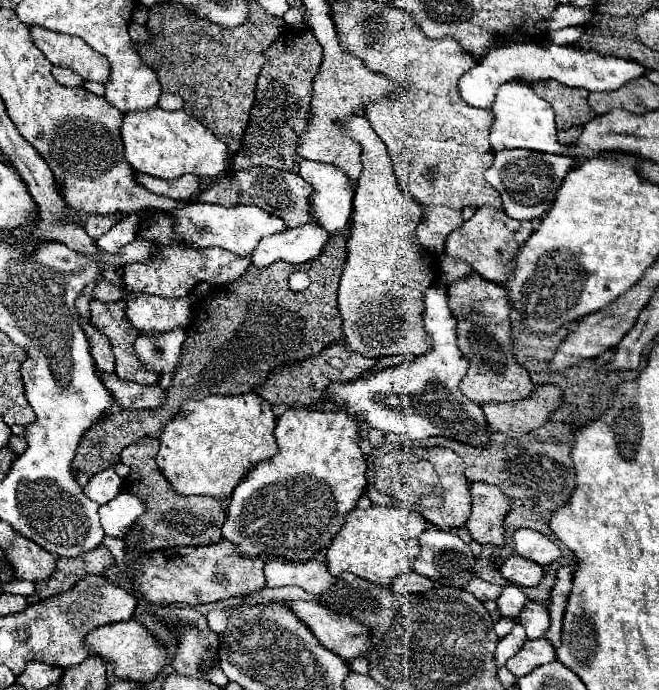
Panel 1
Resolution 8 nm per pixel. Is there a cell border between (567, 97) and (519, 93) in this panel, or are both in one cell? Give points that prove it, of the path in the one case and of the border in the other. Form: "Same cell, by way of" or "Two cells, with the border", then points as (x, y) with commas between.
Two cells, with the border (531, 85), (532, 90), (540, 98), (544, 98), (544, 100), (547, 100), (552, 105), (554, 114), (556, 114), (556, 126), (560, 132)

